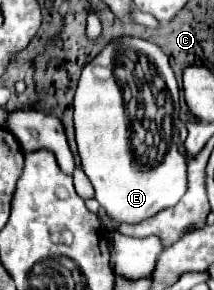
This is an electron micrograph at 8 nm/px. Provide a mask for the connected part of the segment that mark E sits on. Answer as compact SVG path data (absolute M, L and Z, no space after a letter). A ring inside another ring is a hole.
M125 36L109 42L81 72L75 92L75 140L83 172L95 188L97 202L107 210L109 218L119 222L141 222L155 216L159 210L175 206L187 188L185 158L179 154L179 132L173 126L173 116L179 114L179 88L167 56L153 42ZM123 48L133 48L141 60L143 80L137 90L117 88L115 58Z

